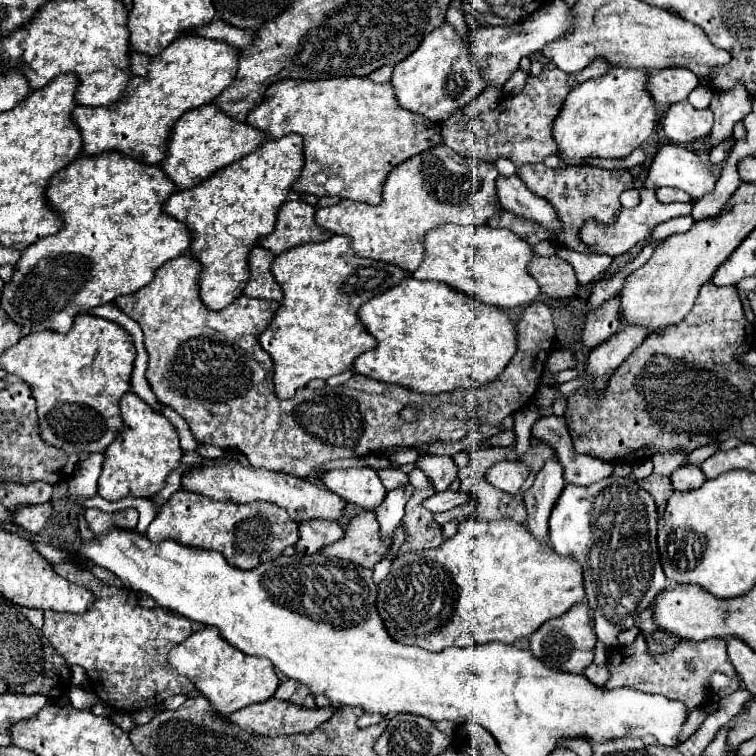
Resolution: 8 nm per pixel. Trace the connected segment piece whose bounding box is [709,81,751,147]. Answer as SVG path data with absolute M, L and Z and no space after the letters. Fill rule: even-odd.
M737 81L731 89L715 93L711 99L711 109L715 113L715 125L709 133L709 145L715 147L733 135L733 125L743 121L751 113L751 99L743 81Z

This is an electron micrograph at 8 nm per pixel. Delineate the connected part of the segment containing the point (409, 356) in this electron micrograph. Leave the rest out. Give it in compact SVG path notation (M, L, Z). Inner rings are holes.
M407 277L407 281L401 281L401 285L363 303L359 307L359 317L365 329L377 339L377 347L363 353L353 363L353 371L385 383L407 385L419 393L481 387L487 381L493 381L517 351L517 323L503 309L483 305L477 297L461 293L439 281L419 281L415 277Z

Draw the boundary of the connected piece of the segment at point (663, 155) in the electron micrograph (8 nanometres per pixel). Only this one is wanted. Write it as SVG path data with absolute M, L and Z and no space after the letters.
M663 143L657 149L657 153L655 153L655 157L651 161L644 185L653 190L657 190L663 185L679 187L685 193L689 193L693 201L697 201L697 199L703 199L707 193L711 193L715 189L715 181L717 179L715 179L715 171L713 171L713 163L711 161L701 159L697 153L689 151L687 147L673 145L673 143Z

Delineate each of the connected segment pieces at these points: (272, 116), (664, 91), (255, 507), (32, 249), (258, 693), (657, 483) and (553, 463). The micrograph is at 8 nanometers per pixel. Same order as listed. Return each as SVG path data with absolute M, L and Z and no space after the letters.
M333 77L317 81L281 79L269 85L263 103L247 115L247 123L267 133L267 137L283 137L289 133L303 135L305 167L295 193L313 193L317 197L337 195L369 205L383 201L383 183L393 167L441 143L441 129L435 121L403 109L395 97L391 83L375 83L369 77Z
M679 67L653 71L653 77L649 81L649 89L655 101L669 103L669 105L677 101L685 101L697 85L699 85L699 79L695 77L695 73Z
M173 493L171 501L159 509L155 519L147 529L151 541L175 539L183 545L215 549L225 555L227 563L239 569L253 569L263 561L271 561L283 553L285 547L295 545L299 539L297 523L289 513L275 503L253 501L253 503L235 503L235 501L215 501L199 493Z
M105 151L99 155L81 153L71 165L51 177L45 193L53 209L61 213L65 227L57 235L39 239L21 253L13 281L3 289L1 305L5 313L21 325L25 335L43 329L67 333L77 313L111 303L117 295L127 295L149 285L159 267L189 251L193 239L185 223L163 211L165 201L175 191L177 185L169 181L161 165L137 161L121 151Z
M203 627L191 633L181 645L175 645L175 649L169 653L169 663L179 673L187 675L221 715L231 715L247 705L267 701L279 687L279 679L271 661L241 653L229 645L215 627Z
M649 475L649 477L641 479L639 485L643 485L643 489L647 489L655 497L655 503L659 503L659 513L663 513L665 503L673 493L671 479L669 477L659 477L659 475Z
M557 459L545 461L543 469L537 473L533 487L525 493L525 505L529 513L527 527L533 531L535 537L547 539L549 513L557 503L563 487L565 487L563 465Z

